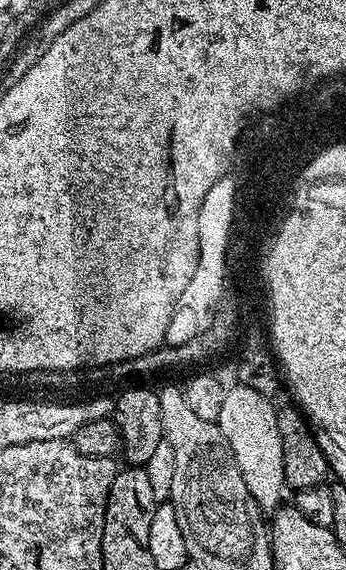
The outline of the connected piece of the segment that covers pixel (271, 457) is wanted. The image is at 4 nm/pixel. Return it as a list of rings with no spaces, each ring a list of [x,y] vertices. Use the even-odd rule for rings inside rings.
[[[243,385],[235,386],[229,386],[224,392],[218,422],[242,469],[250,493],[258,501],[261,509],[272,506],[275,508],[276,498],[279,497],[284,483],[283,449],[276,420],[277,408],[272,405],[273,400],[269,396],[254,393],[254,389]]]

